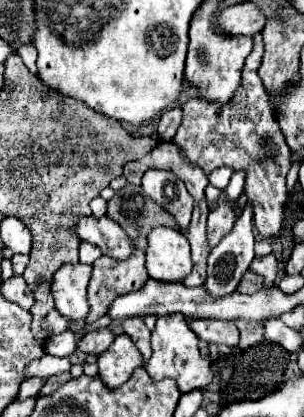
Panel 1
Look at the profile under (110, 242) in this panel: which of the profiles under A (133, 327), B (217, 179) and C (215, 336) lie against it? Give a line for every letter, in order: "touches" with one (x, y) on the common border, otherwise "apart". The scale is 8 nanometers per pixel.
A: apart
B: apart
C: apart

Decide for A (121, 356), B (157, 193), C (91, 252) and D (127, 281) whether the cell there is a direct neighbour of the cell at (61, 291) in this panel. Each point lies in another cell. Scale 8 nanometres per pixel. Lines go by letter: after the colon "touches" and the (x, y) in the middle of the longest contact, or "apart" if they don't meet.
A: apart
B: apart
C: touches (84, 263)
D: touches (86, 293)

